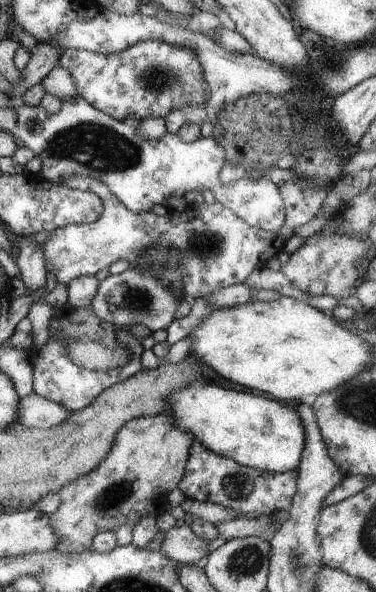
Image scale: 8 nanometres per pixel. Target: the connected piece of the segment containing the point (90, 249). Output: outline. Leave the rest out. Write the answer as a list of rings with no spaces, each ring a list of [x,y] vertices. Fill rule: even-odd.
[[[274,167],[264,175],[279,187],[286,206],[285,221],[278,232],[267,232],[245,224],[218,201],[187,204],[170,210],[163,216],[153,212],[133,213],[97,179],[71,175],[69,179],[65,179],[64,185],[95,193],[101,199],[103,208],[101,215],[93,223],[72,223],[51,233],[51,237],[42,244],[47,272],[55,275],[57,283],[68,285],[73,279],[95,275],[119,259],[128,261],[130,268],[138,268],[141,255],[151,247],[173,247],[177,257],[181,257],[182,291],[186,300],[205,298],[217,289],[244,283],[253,271],[265,269],[270,259],[283,252],[287,239],[295,236],[295,229],[320,213],[327,192],[335,186],[334,183],[327,183],[321,189],[313,187],[309,190],[307,199],[305,185],[294,178],[293,171]]]

